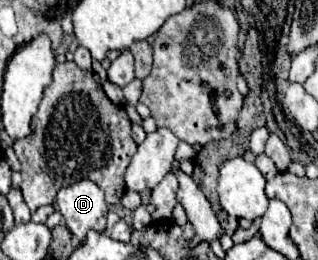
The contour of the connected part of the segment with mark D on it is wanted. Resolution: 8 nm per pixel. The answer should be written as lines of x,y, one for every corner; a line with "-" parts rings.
85,178
57,192
57,208
63,214
67,228
81,242
89,230
103,232
107,222
107,202
101,188

